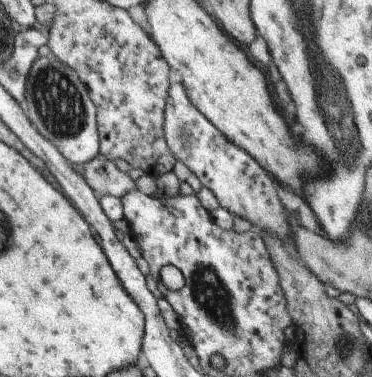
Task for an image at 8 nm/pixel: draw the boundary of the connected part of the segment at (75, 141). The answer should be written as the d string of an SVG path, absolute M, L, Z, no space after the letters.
M53 54L36 57L27 74L25 96L20 106L30 122L39 127L71 165L82 166L98 154L99 137L93 103L77 74Z

